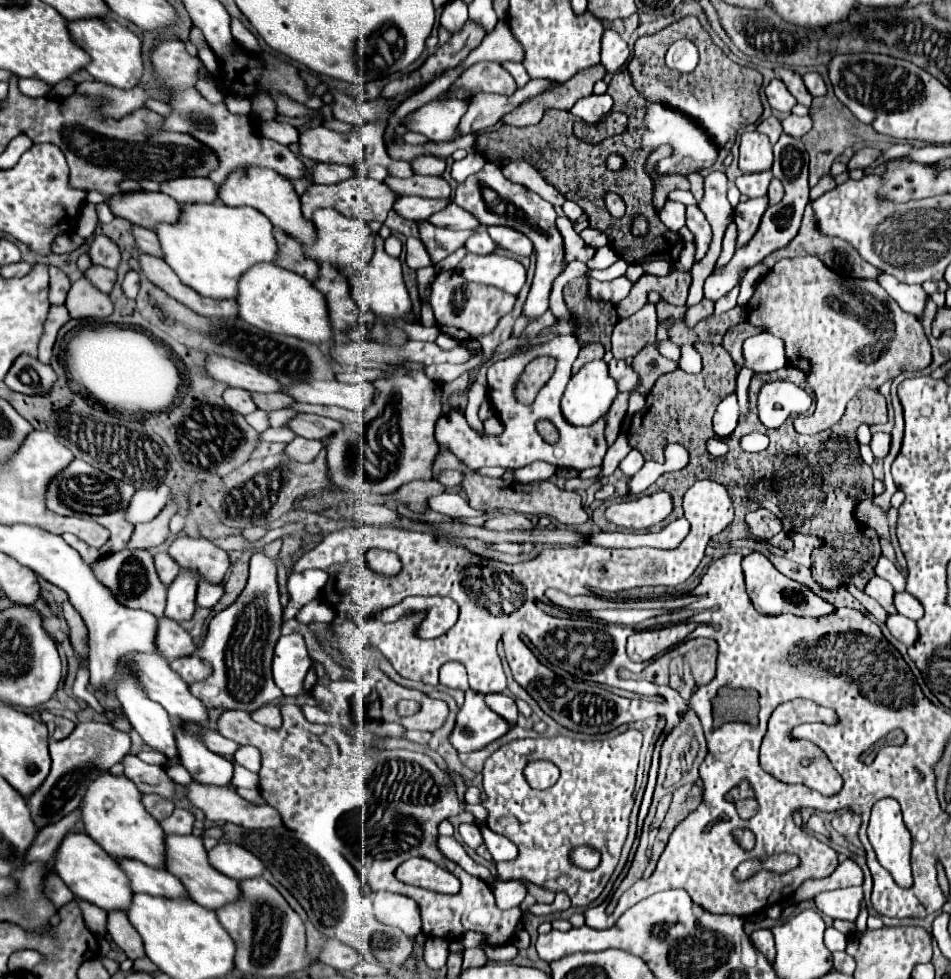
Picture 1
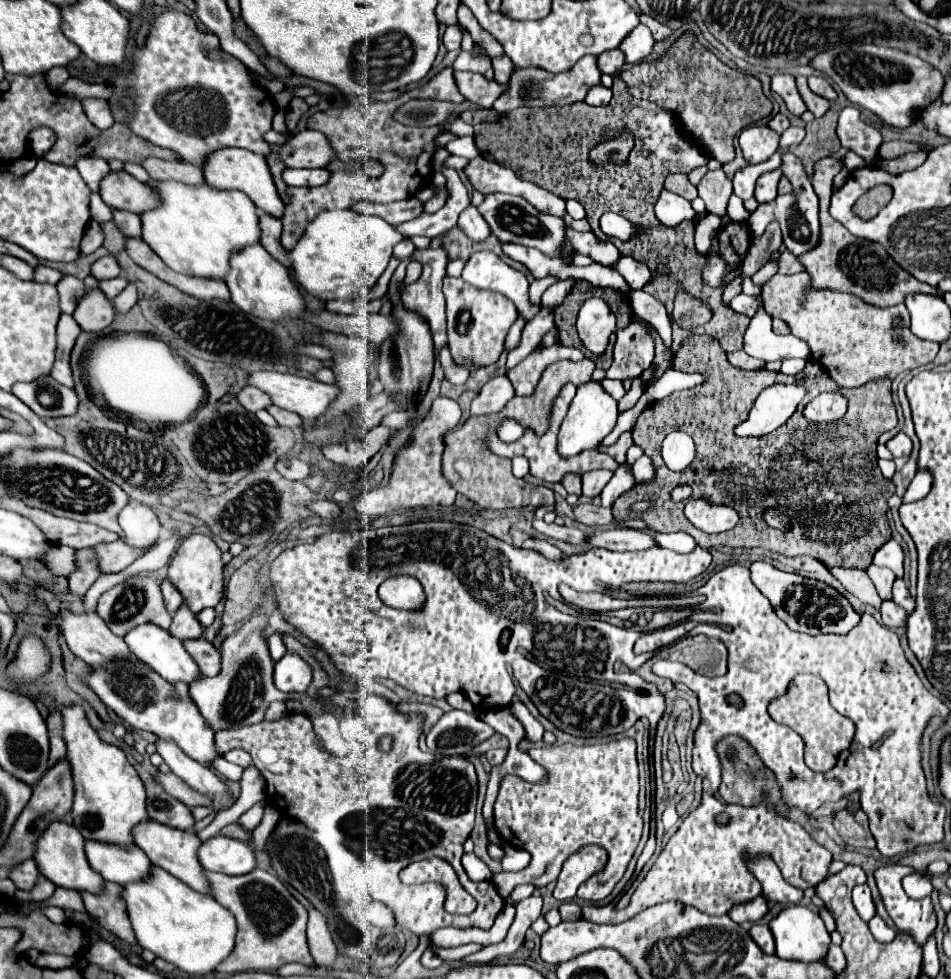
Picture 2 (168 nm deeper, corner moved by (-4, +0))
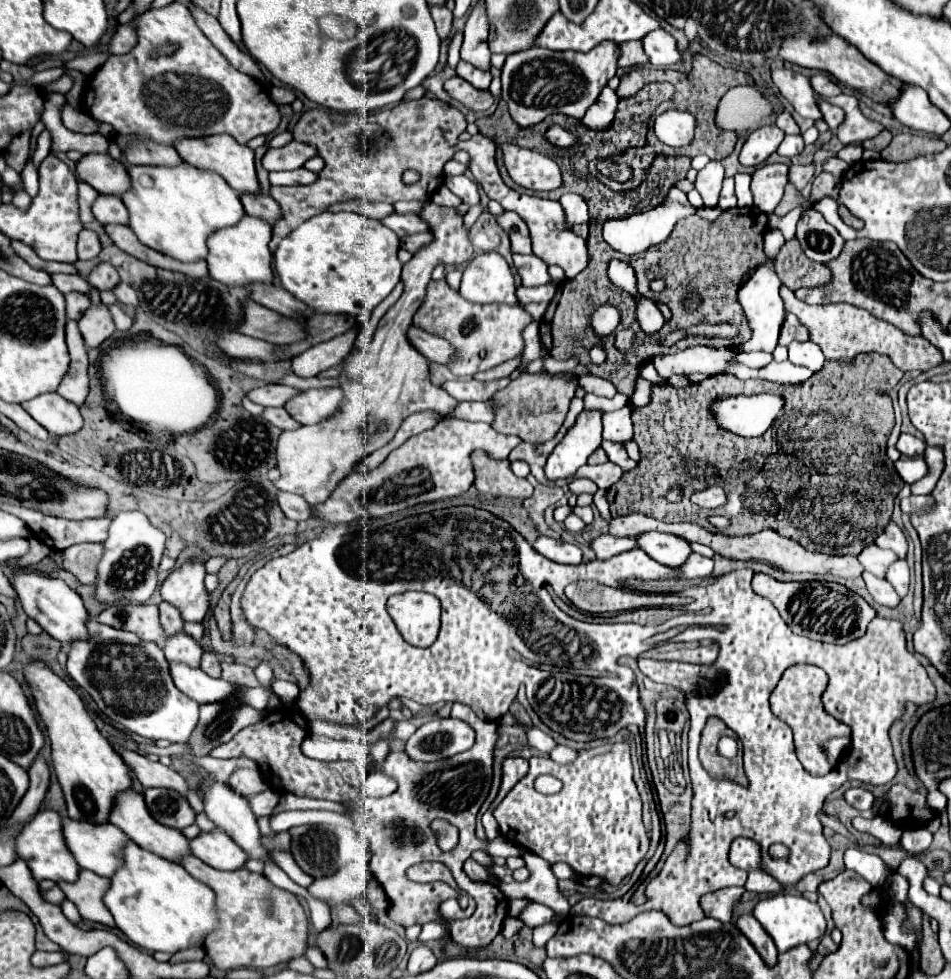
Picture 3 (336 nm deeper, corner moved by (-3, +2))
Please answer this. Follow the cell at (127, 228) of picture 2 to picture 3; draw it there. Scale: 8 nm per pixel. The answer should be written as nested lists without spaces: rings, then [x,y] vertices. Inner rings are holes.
[[[99,194],[91,206],[91,212],[97,222],[101,224],[129,224],[129,214],[121,198]]]

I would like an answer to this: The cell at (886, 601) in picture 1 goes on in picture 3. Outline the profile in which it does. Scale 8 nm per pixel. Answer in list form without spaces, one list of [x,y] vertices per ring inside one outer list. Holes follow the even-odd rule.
[[[875,544],[867,546],[861,554],[859,554],[859,562],[863,564],[863,568],[879,578],[885,576],[887,568],[897,560],[897,556],[893,554],[893,550],[883,550]]]

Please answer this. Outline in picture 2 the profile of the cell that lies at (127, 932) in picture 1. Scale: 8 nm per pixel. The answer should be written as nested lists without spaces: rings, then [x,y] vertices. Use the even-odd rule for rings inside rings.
[[[106,882],[106,890],[98,896],[82,892],[86,910],[90,916],[96,918],[96,922],[114,932],[122,942],[126,944],[136,944],[136,936],[134,936],[134,928],[128,922],[126,916],[126,904],[122,898],[122,886],[114,884],[114,882]]]

